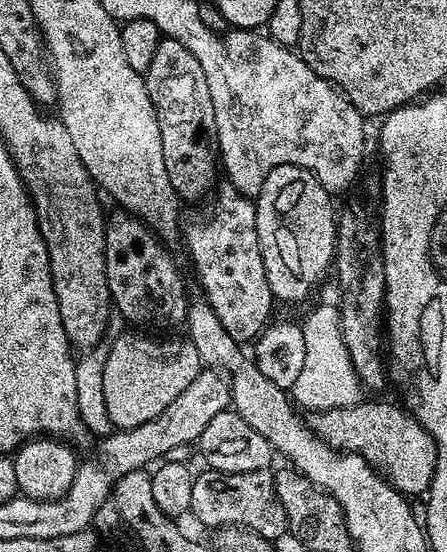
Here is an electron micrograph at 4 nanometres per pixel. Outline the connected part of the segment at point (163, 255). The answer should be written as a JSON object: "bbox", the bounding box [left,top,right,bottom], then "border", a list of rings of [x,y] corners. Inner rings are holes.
{"bbox":[105,210,187,329],"border":[[[114,210],[114,215],[108,216],[105,225],[105,268],[107,269],[107,285],[109,286],[109,298],[112,306],[126,319],[129,323],[134,323],[134,328],[137,329],[153,329],[149,327],[165,327],[168,323],[181,323],[184,324],[187,319],[187,298],[185,299],[185,283],[181,280],[181,275],[177,272],[177,263],[173,260],[173,255],[168,251],[166,244],[158,239],[156,234],[151,230],[148,223],[137,218],[136,215],[130,215],[124,210]]]}

